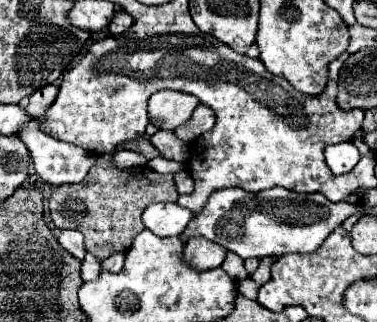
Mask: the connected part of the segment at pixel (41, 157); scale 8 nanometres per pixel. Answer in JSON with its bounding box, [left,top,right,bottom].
[20,122,96,186]

